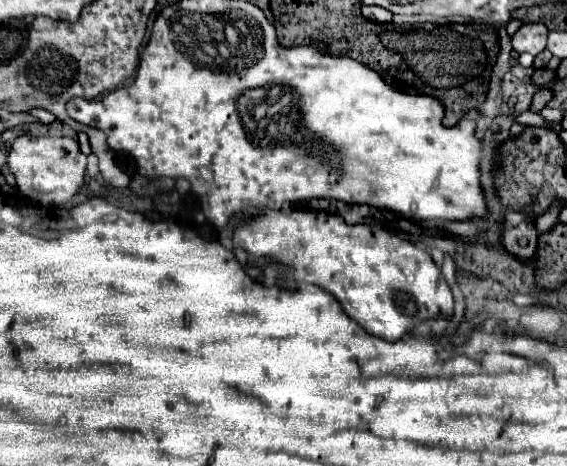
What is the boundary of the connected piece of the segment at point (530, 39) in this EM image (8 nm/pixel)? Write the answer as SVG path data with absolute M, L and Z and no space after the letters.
M525 24L513 34L511 42L517 52L529 52L537 56L547 46L547 34L549 30L545 24Z

